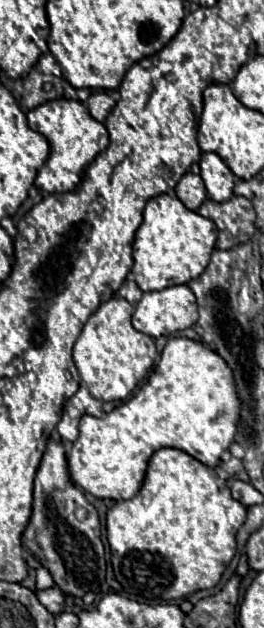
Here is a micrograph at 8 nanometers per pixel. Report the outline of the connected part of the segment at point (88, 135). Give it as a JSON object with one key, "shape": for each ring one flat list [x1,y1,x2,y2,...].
{"shape":[[54,99,34,107,28,113,28,125,34,131,42,133,50,143,50,157,36,175,36,185,48,193,72,191,80,183,84,169,110,143,106,127,88,113,88,107,84,103,76,99]]}

